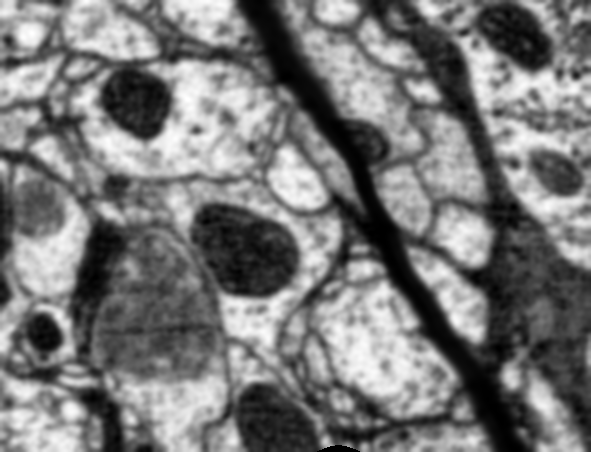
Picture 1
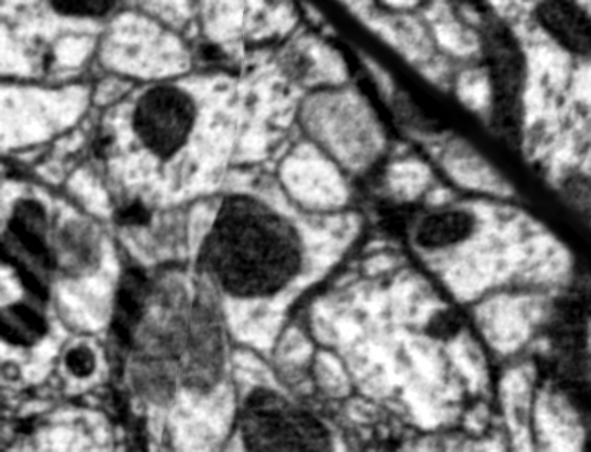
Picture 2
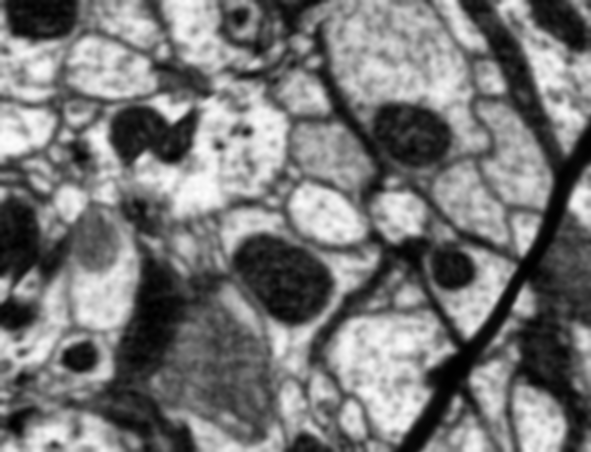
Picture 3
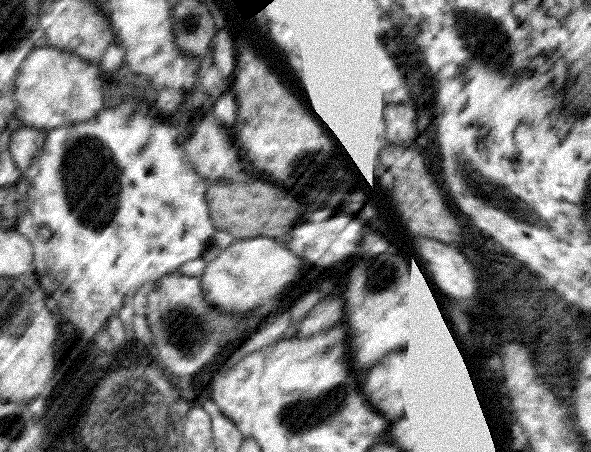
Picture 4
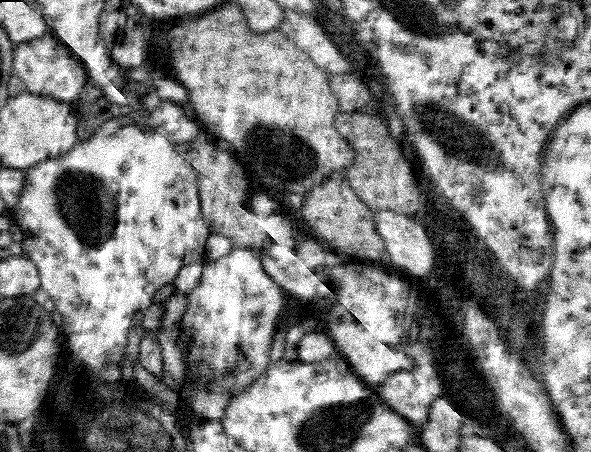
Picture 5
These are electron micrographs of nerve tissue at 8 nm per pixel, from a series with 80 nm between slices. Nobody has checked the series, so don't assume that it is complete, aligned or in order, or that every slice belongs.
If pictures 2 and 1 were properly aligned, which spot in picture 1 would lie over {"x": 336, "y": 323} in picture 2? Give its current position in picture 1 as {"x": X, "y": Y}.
{"x": 324, "y": 323}

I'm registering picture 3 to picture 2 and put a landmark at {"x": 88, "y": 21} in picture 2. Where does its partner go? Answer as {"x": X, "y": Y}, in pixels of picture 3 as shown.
{"x": 50, "y": 43}

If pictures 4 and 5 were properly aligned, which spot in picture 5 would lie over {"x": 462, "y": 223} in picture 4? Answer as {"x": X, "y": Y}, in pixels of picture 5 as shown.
{"x": 429, "y": 189}

